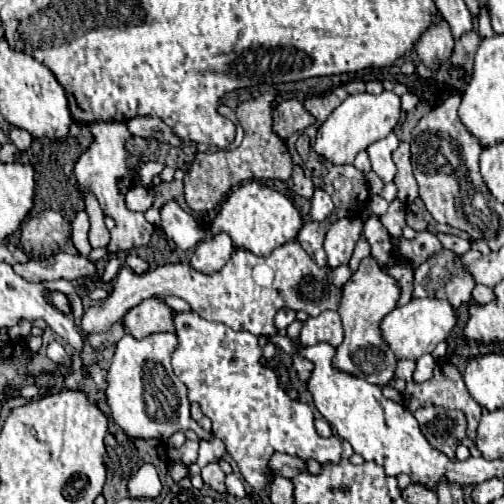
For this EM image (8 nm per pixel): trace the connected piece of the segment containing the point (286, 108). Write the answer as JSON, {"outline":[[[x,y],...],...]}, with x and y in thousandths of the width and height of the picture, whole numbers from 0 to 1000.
{"outline":[[[565,198],[550,206],[542,222],[542,258],[562,278],[573,274],[581,262],[605,258],[617,246],[625,246],[625,234],[601,214],[593,198]]]}

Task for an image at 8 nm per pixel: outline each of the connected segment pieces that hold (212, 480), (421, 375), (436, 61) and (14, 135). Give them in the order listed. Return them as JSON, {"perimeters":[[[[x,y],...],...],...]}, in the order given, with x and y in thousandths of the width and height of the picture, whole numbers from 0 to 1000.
{"perimeters":[[[[415,917],[407,929],[403,929],[403,956],[411,964],[419,964],[423,972],[431,976],[446,976],[446,960],[442,960],[442,948],[446,948],[446,937],[435,929],[431,917]]],[[[855,702],[847,706],[835,706],[827,714],[827,734],[819,738],[819,754],[823,758],[843,758],[859,746],[859,730],[863,730],[863,710]]],[[[879,36],[867,48],[855,48],[823,87],[827,111],[851,135],[867,135],[879,119],[887,119],[887,111],[895,111],[895,95],[899,95],[899,67]]],[[[26,254],[22,266],[18,266],[18,274],[22,274],[22,282],[26,282],[38,298],[54,298],[54,294],[62,290],[62,278],[65,278],[65,270],[62,270],[54,258],[42,258],[42,254]]]]}

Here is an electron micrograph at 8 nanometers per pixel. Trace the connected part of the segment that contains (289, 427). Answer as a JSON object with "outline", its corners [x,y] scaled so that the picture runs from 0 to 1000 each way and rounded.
{"outline":[[[383,615],[351,619],[347,651],[355,687],[343,698],[343,734],[367,758],[375,798],[391,798],[399,817],[419,829],[423,861],[450,885],[454,905],[470,917],[478,944],[502,972],[514,976],[538,956],[530,925],[546,897],[565,897],[605,917],[673,917],[677,869],[637,869],[629,861],[617,810],[573,790],[554,770],[550,742],[518,722],[522,690],[506,663],[490,655],[466,659],[446,643],[403,635]]]}

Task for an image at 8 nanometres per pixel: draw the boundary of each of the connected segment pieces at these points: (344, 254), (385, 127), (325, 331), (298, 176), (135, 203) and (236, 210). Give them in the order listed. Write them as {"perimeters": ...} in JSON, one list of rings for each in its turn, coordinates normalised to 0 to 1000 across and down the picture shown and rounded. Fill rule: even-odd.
{"perimeters":[[[[681,433],[657,444],[649,468],[645,468],[645,500],[649,500],[649,524],[661,532],[688,524],[704,480],[712,476],[720,456],[720,437],[716,433]]],[[[760,183],[752,190],[740,187],[700,187],[681,198],[677,210],[649,234],[649,242],[633,254],[625,278],[625,302],[665,325],[700,325],[708,302],[724,298],[732,286],[764,274],[796,234],[796,194],[784,183]]],[[[637,619],[629,631],[613,631],[593,663],[593,679],[605,687],[629,679],[653,679],[657,687],[673,687],[681,679],[681,643],[669,619]]],[[[581,329],[581,345],[577,345],[577,353],[569,357],[569,369],[573,369],[585,385],[605,389],[605,393],[617,393],[617,389],[621,389],[621,377],[625,377],[621,357],[601,345],[601,333],[597,333],[597,329]]],[[[268,365],[256,373],[256,381],[248,385],[248,401],[252,401],[252,413],[256,417],[268,417],[268,421],[292,421],[300,409],[304,409],[304,385],[280,369],[280,365]]],[[[502,357],[474,369],[450,389],[450,397],[435,417],[431,437],[411,456],[411,468],[442,456],[458,468],[466,492],[490,492],[510,508],[534,508],[546,492],[585,476],[597,448],[601,448],[601,429],[577,393]]]]}

